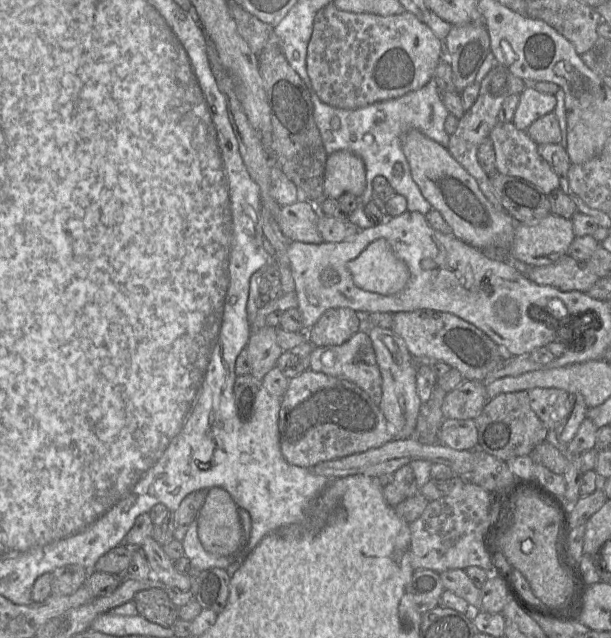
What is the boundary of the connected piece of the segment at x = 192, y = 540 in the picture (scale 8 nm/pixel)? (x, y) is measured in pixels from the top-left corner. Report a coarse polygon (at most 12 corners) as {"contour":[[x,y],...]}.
{"contour":[[197,520],[182,544],[192,577],[210,568],[227,569],[234,556],[216,556],[204,549]]}

